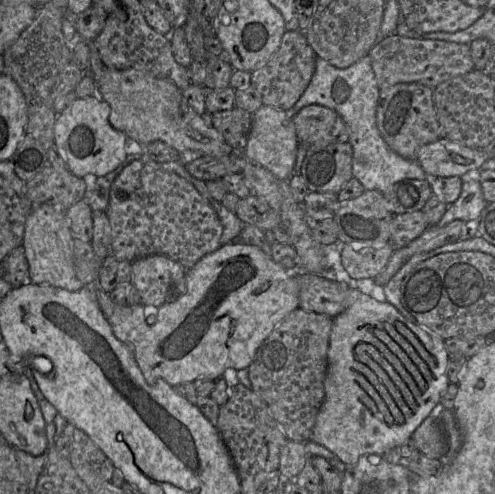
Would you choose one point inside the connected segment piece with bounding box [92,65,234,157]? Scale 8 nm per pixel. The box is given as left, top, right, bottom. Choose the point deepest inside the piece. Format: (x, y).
(146, 108)

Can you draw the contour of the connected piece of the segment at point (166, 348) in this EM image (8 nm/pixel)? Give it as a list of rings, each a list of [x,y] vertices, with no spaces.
[[[228,243],[202,257],[186,273],[185,292],[175,301],[166,303],[158,308],[154,306],[144,306],[142,303],[132,306],[118,305],[112,301],[109,294],[101,288],[99,283],[96,284],[96,294],[99,306],[110,323],[114,335],[130,349],[145,380],[149,384],[154,384],[158,379],[164,379],[172,387],[187,382],[194,382],[201,378],[217,380],[222,377],[226,369],[235,369],[237,371],[240,369],[248,369],[262,342],[290,312],[299,308],[299,288],[293,272],[288,271],[282,265],[276,263],[271,256],[265,254],[260,248],[246,244],[235,245]]]

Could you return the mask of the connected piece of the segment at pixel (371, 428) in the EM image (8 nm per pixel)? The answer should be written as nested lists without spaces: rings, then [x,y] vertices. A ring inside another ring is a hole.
[[[379,287],[379,293],[374,295],[350,288],[349,307],[333,318],[328,348],[328,368],[324,380],[325,398],[317,414],[310,440],[325,446],[347,466],[355,465],[362,456],[374,454],[383,456],[390,449],[401,446],[412,437],[415,430],[429,415],[438,412],[441,398],[450,384],[447,376],[448,360],[449,352],[445,346],[445,340],[430,330],[409,321],[397,308],[386,301],[382,288]]]

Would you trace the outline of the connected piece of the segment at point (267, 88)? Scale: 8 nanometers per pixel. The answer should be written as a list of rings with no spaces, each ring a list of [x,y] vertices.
[[[287,30],[270,60],[251,72],[251,86],[260,94],[264,105],[287,111],[295,105],[309,85],[315,71],[316,58],[303,31]]]

